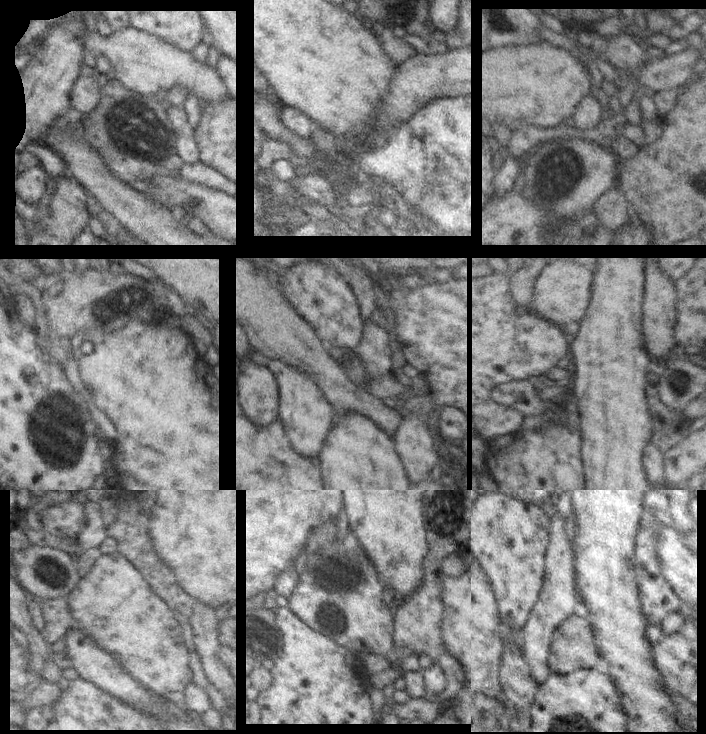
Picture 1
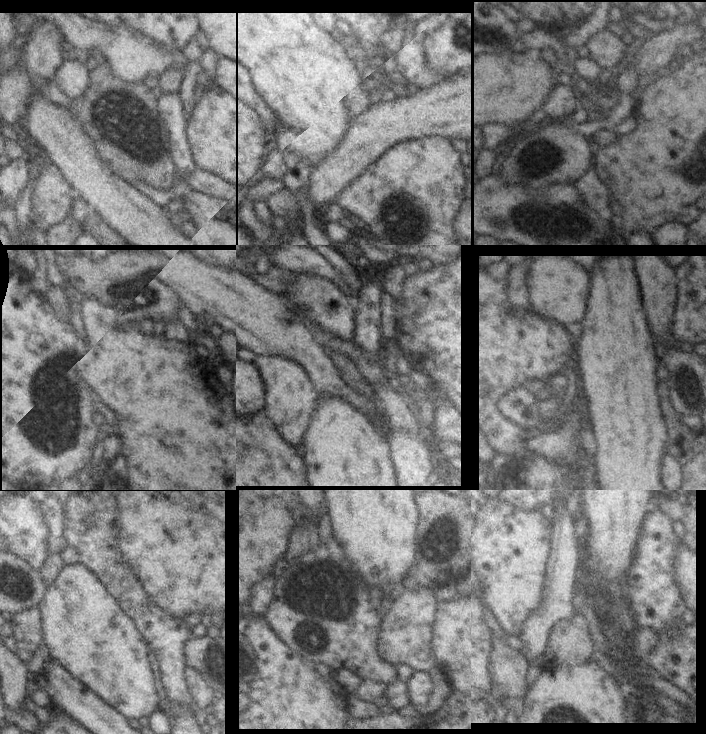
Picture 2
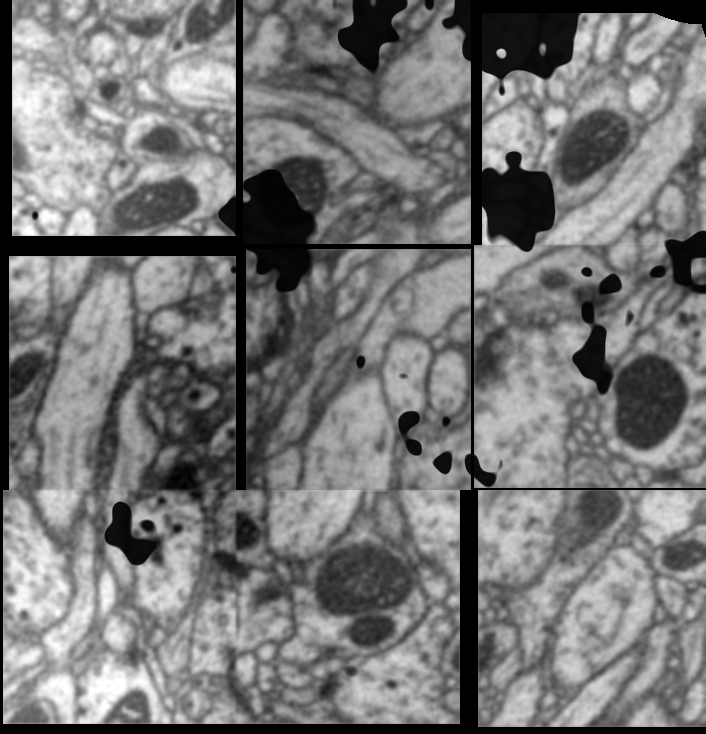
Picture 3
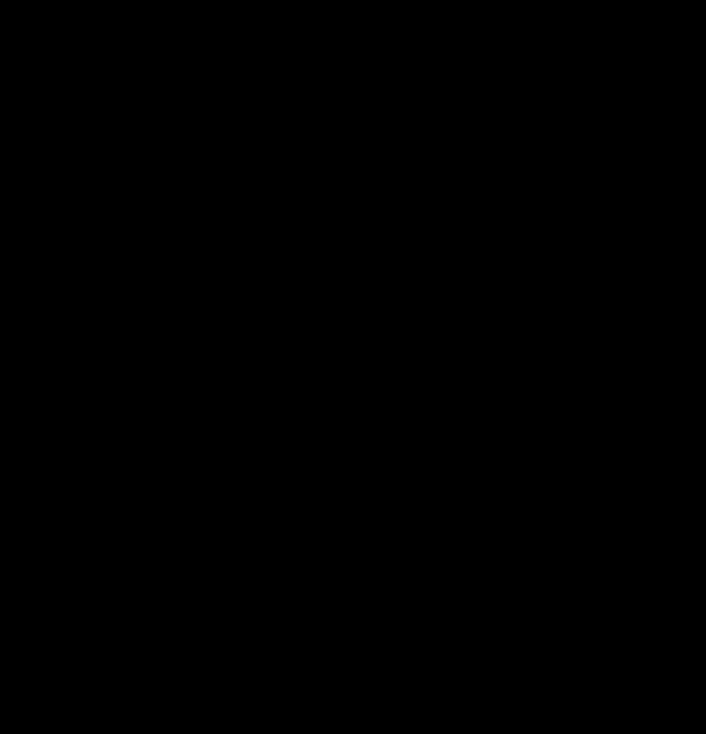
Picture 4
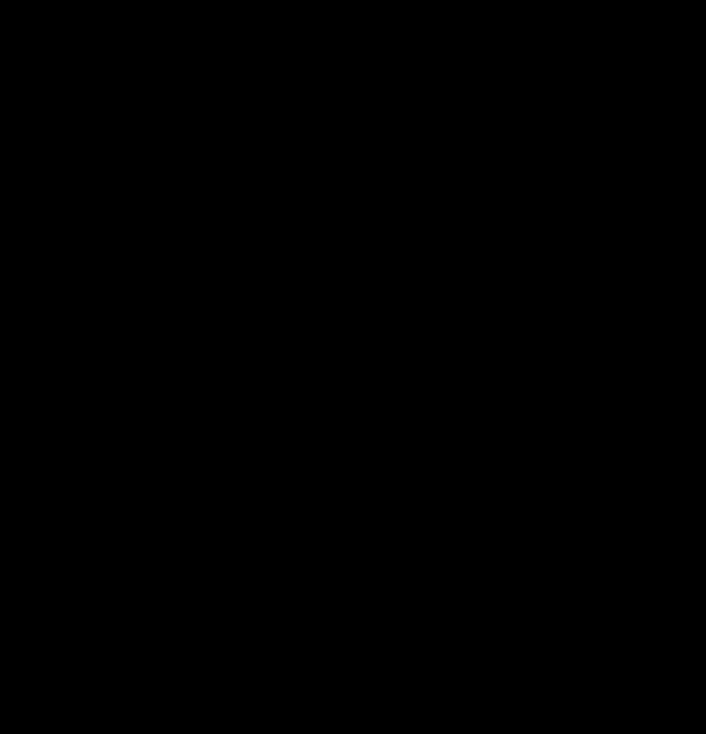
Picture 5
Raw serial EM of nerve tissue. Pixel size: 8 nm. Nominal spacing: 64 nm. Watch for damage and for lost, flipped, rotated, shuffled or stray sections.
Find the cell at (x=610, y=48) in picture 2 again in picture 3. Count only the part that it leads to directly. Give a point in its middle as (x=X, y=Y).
(x=104, y=46)

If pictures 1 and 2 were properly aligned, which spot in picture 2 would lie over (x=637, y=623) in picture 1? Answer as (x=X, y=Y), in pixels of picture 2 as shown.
(x=635, y=621)

